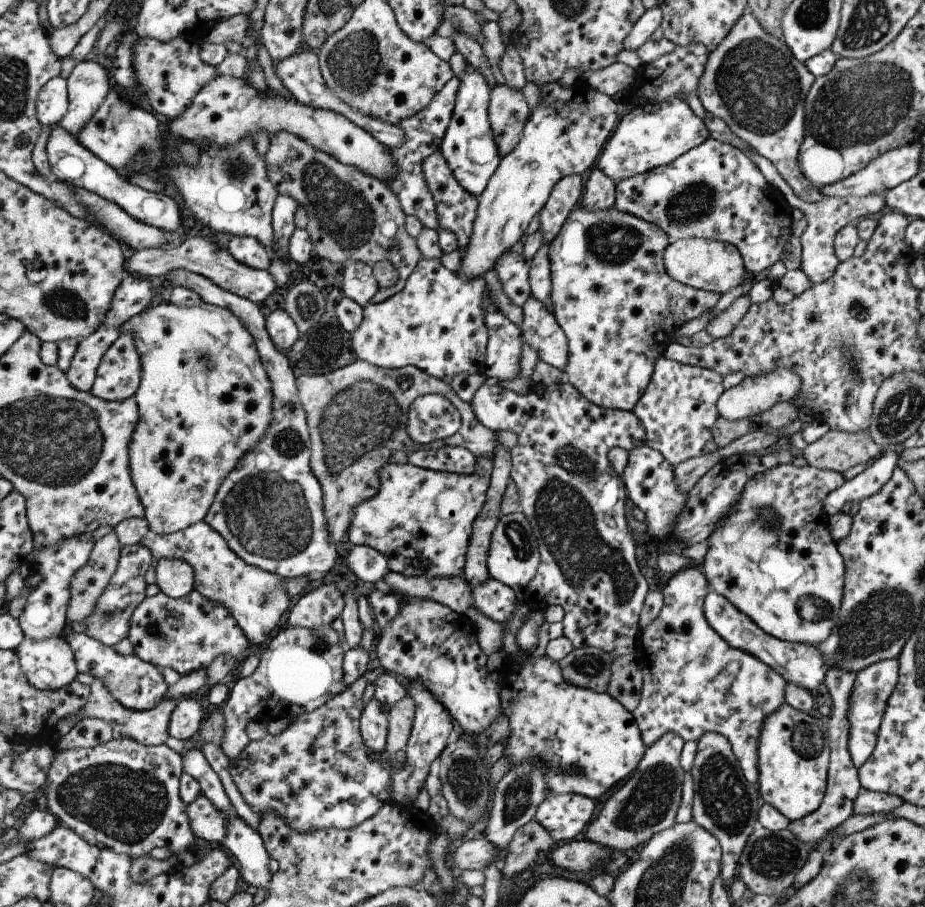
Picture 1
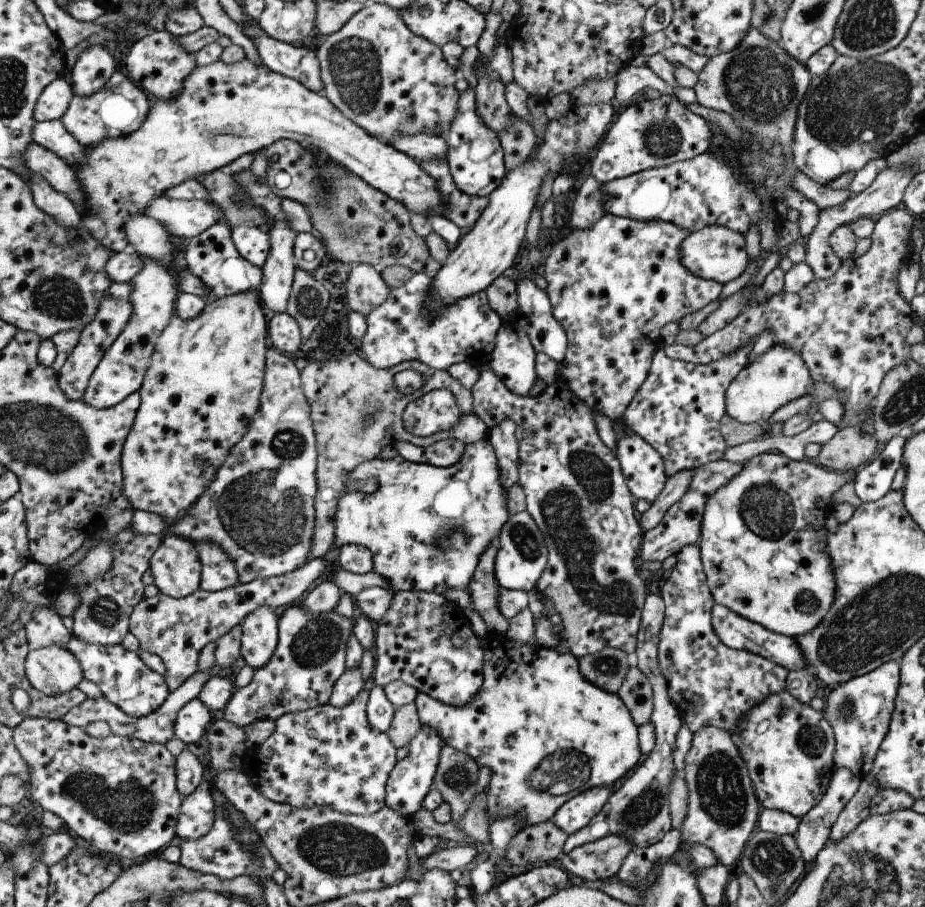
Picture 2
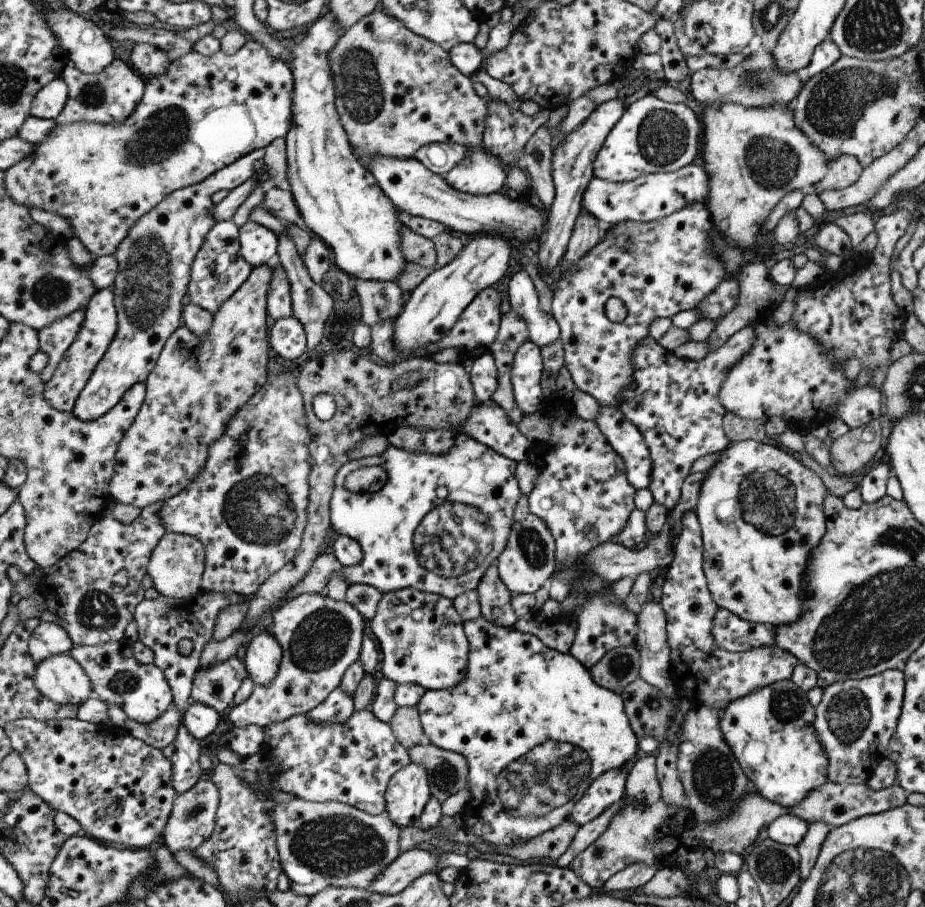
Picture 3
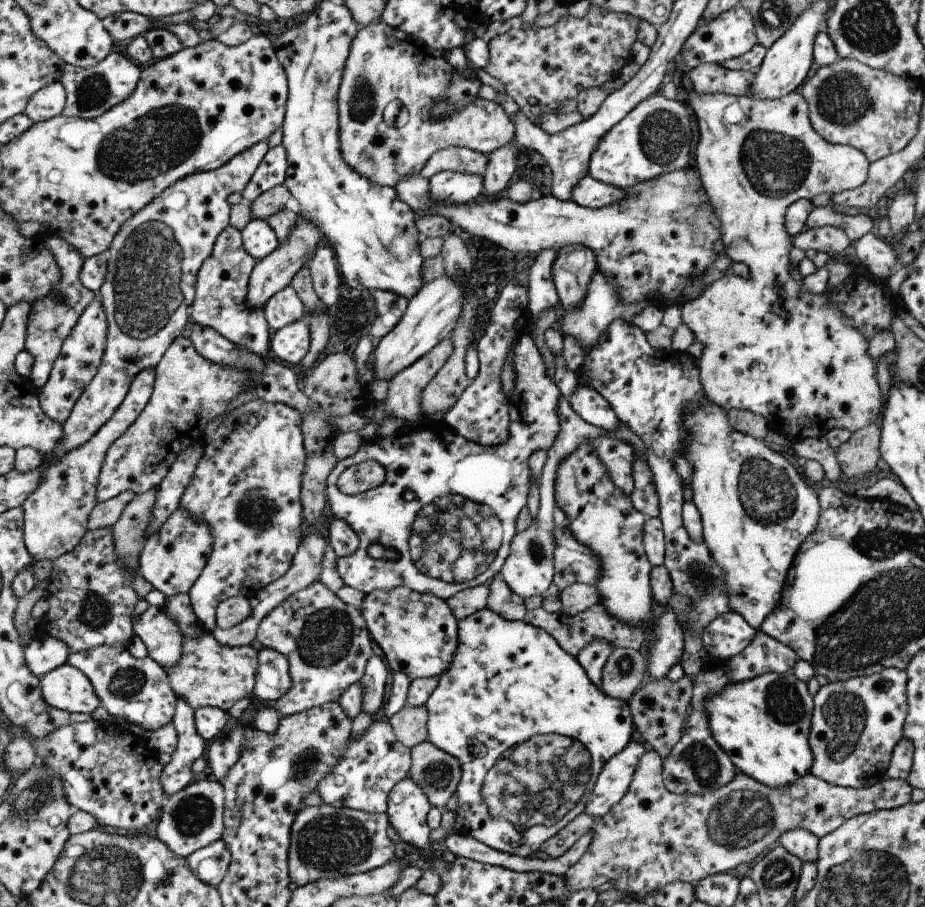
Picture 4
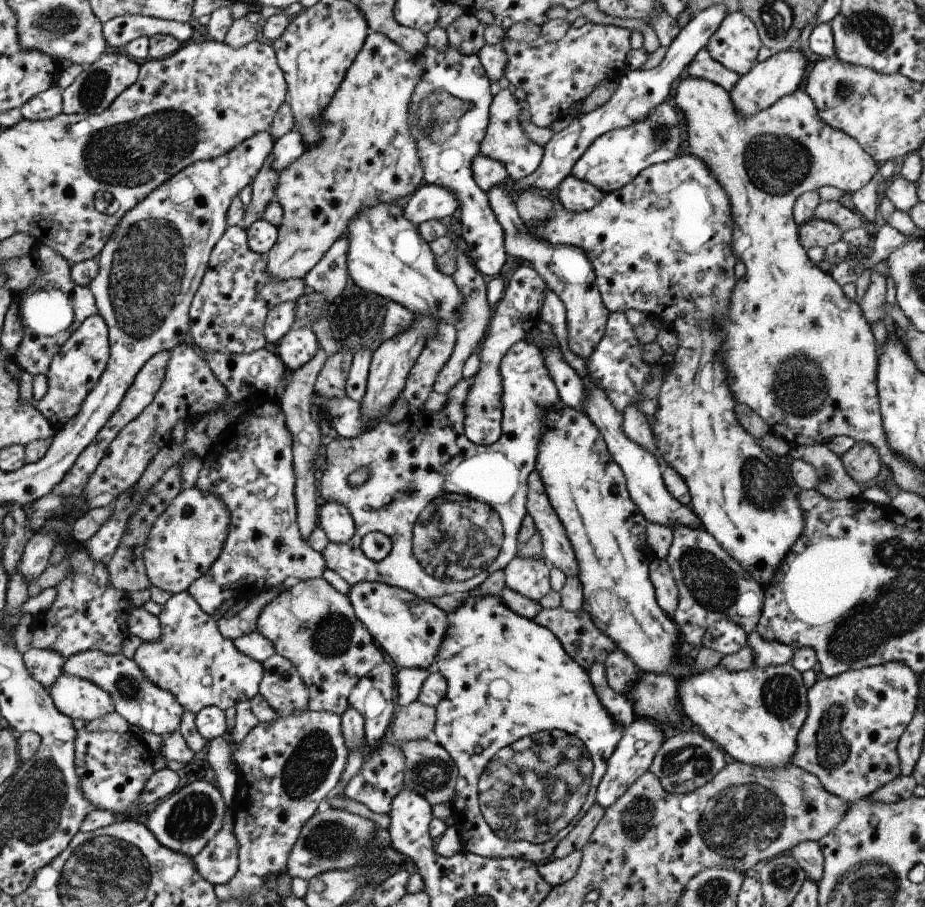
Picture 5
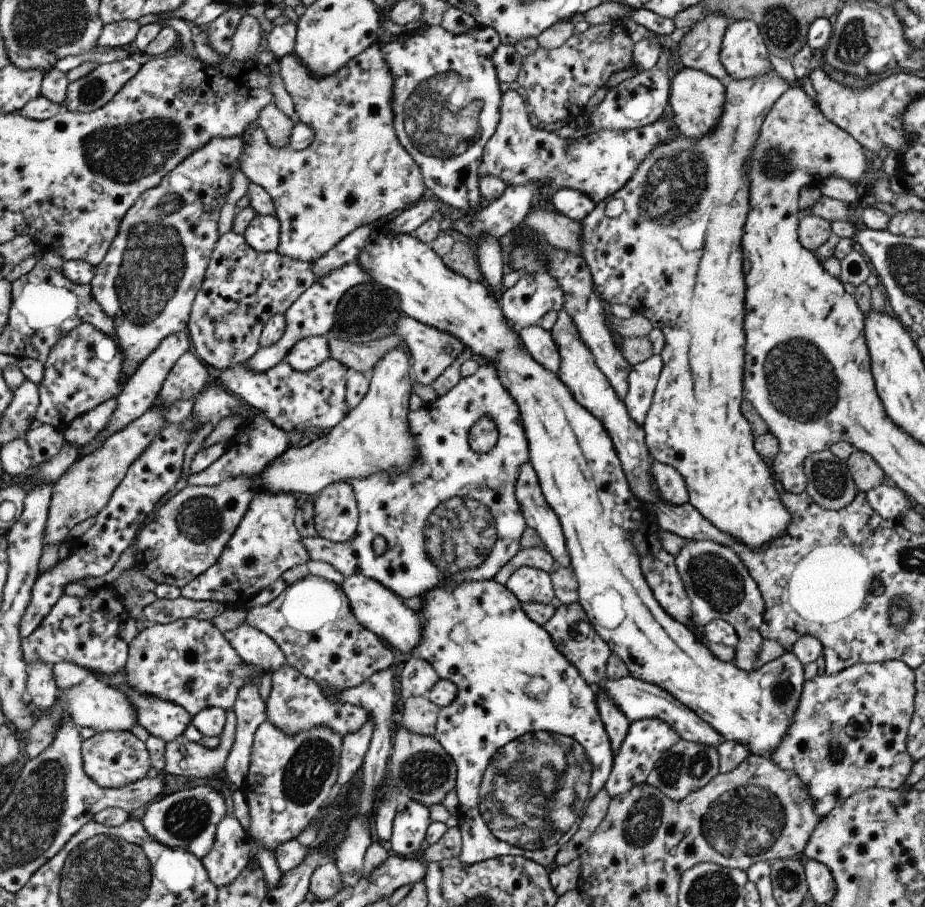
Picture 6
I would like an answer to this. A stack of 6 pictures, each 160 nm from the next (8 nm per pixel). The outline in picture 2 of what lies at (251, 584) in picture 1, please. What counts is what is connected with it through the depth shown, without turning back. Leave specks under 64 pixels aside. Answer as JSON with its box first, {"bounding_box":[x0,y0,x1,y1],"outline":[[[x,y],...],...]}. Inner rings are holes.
{"bounding_box":[191,541,279,670],"outline":[[[191,541],[194,547],[200,552],[202,562],[202,583],[200,588],[206,591],[220,591],[241,583],[240,574],[238,573],[236,562],[229,554],[217,543]],[[263,604],[260,609],[249,614],[242,623],[242,658],[253,670],[261,669],[272,658],[279,642],[279,616],[273,613],[274,607]]]}

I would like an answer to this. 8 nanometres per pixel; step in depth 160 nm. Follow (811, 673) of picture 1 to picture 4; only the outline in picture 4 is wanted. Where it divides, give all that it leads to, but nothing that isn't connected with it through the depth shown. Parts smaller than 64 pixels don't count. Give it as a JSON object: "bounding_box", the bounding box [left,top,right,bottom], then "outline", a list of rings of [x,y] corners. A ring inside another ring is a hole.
{"bounding_box":[702,611,755,659],"outline":[[[729,611],[711,619],[702,632],[702,645],[709,659],[731,659],[751,642],[755,631],[739,613]]]}

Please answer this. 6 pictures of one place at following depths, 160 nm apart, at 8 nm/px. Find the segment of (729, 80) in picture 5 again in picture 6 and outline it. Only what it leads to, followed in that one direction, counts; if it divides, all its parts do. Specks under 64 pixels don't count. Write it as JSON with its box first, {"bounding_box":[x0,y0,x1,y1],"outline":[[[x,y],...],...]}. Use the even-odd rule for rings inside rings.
{"bounding_box":[677,12,730,83],"outline":[[[709,12],[689,27],[677,48],[679,60],[684,67],[699,70],[726,83],[729,77],[718,60],[718,53],[727,24],[730,24],[728,16],[719,12]]]}

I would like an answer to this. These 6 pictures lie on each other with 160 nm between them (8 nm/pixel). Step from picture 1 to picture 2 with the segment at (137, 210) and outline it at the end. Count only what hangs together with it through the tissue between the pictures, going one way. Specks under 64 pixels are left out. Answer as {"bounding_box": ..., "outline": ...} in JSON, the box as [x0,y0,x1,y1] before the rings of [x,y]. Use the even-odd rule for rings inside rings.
{"bounding_box":[32,119,223,240],"outline":[[[61,119],[37,121],[32,135],[37,144],[52,150],[71,166],[84,161],[85,146],[67,130]],[[163,195],[148,207],[145,215],[162,222],[171,236],[190,240],[223,220],[223,212],[213,201],[181,200]]]}

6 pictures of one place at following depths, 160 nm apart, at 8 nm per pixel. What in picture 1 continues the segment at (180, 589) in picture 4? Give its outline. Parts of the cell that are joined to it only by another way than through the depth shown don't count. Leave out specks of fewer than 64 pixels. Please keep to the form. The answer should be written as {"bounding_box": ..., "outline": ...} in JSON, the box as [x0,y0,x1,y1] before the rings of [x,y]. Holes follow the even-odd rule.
{"bounding_box":[155,558,195,599],"outline":[[[162,558],[155,562],[156,584],[171,598],[180,599],[195,591],[195,569],[181,559]]]}

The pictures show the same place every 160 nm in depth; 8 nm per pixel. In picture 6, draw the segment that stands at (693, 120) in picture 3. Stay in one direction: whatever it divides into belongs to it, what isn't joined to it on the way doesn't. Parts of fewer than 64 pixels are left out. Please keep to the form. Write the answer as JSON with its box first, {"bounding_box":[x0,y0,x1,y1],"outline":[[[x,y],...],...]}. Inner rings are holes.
{"bounding_box":[477,89,671,204],"outline":[[[509,89],[501,94],[499,121],[493,135],[485,142],[477,177],[497,176],[506,186],[539,180],[542,194],[535,197],[535,201],[559,188],[583,192],[594,204],[611,197],[629,181],[643,158],[647,158],[657,144],[667,142],[667,133],[671,129],[669,120],[662,115],[642,128],[599,130],[583,139],[560,140],[553,132],[544,132],[535,127],[523,99],[517,90]]]}

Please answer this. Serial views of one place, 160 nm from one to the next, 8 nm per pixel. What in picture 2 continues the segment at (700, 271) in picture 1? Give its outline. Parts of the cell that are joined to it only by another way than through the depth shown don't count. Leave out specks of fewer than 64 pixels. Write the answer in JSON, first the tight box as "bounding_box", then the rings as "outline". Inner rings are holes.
{"bounding_box":[680,225,748,285],"outline":[[[709,225],[689,233],[680,244],[681,264],[691,274],[705,280],[712,280],[724,285],[737,278],[748,262],[745,254],[744,240],[741,233],[728,228]]]}

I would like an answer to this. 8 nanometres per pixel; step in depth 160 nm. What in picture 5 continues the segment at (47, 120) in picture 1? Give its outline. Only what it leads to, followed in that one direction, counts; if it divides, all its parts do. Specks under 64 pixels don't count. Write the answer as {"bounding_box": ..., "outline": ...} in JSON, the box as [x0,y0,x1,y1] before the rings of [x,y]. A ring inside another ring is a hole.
{"bounding_box":[20,85,64,121],"outline":[[[54,85],[46,92],[41,92],[27,105],[20,109],[24,119],[31,121],[47,121],[64,113],[63,90]]]}

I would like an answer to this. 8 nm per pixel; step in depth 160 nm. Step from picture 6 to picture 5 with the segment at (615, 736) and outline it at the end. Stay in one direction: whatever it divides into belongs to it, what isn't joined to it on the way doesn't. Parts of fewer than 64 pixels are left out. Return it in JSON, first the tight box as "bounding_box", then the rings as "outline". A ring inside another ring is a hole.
{"bounding_box":[586,664,635,729],"outline":[[[593,664],[586,671],[591,687],[597,696],[601,705],[607,710],[615,722],[619,722],[625,729],[631,722],[634,722],[635,717],[631,704],[628,702],[624,694],[615,693],[607,685],[604,664]]]}

